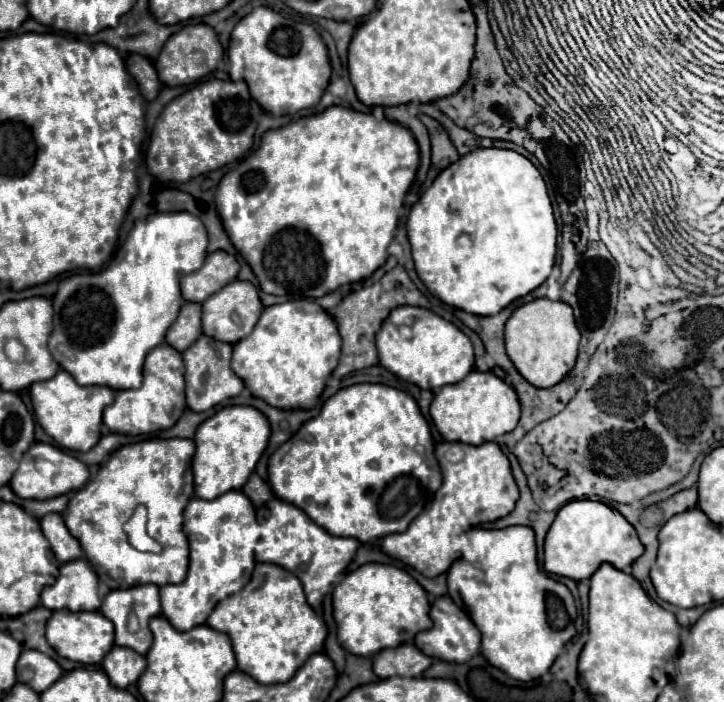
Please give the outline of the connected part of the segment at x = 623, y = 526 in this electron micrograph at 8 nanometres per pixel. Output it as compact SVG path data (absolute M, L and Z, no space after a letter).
M569 501L557 511L557 517L545 537L543 569L559 577L581 581L589 579L601 563L611 563L615 569L627 571L643 551L645 547L641 545L635 527L619 511L601 501Z

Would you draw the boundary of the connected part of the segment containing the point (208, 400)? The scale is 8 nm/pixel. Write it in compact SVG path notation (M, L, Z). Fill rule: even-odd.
M201 335L185 353L185 383L187 383L187 407L195 413L207 411L217 403L237 397L243 389L243 381L231 371L231 345L215 341L207 335Z

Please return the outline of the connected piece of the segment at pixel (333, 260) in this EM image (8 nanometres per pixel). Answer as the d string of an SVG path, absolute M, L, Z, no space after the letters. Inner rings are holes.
M333 105L319 115L267 131L259 149L219 181L215 205L225 233L249 263L265 293L317 299L341 285L371 277L387 261L387 247L397 227L403 198L418 167L419 148L409 129L389 119L377 121L369 113Z

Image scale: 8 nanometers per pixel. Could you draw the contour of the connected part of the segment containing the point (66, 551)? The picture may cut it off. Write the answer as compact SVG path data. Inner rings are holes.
M59 513L45 515L41 519L41 529L43 529L43 535L47 537L47 541L51 543L51 549L53 549L59 563L83 557L79 541L69 533L69 529L65 527Z

